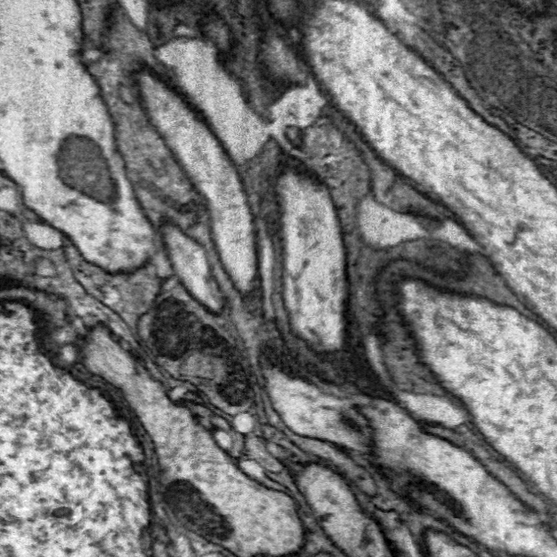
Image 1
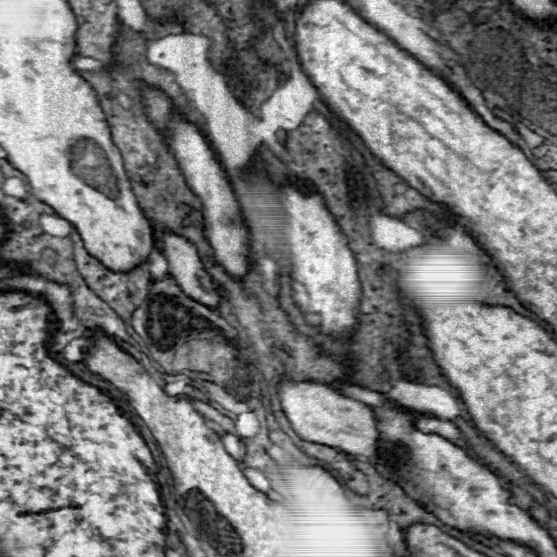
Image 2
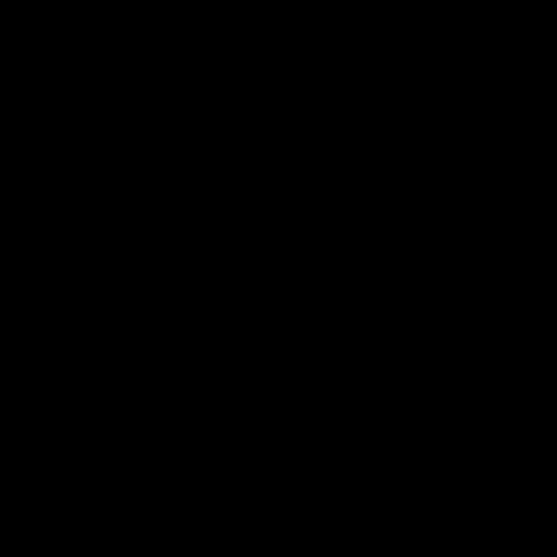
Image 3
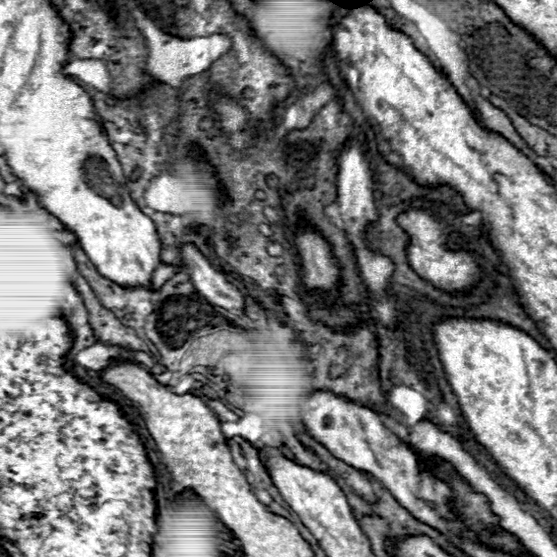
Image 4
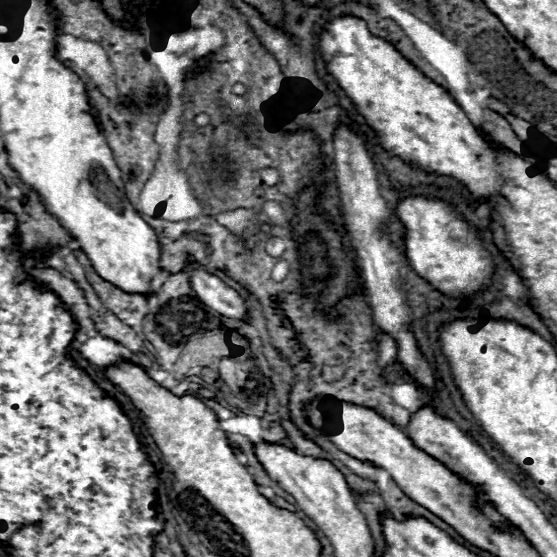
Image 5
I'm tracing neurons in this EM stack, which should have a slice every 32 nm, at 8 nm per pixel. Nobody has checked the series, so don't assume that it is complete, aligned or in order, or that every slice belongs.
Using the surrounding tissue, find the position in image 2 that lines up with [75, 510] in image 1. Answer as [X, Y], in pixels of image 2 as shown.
[83, 505]

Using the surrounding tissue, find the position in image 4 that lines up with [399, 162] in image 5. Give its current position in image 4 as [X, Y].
[398, 166]

